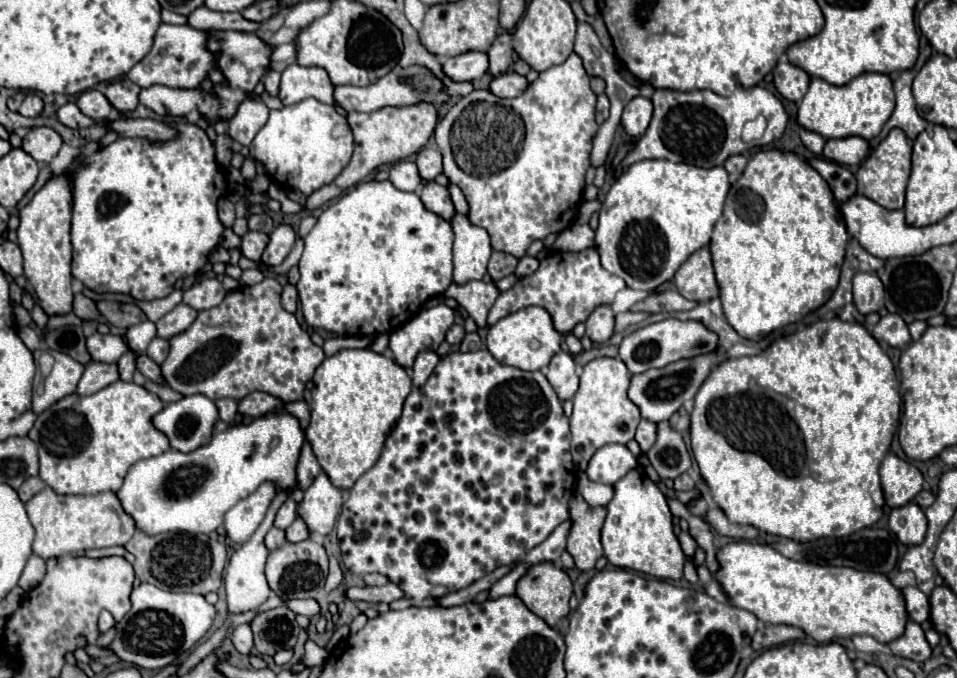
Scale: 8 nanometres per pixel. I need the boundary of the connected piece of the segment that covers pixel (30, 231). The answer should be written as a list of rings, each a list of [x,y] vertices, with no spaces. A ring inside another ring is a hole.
[[[68,174],[54,176],[46,182],[42,190],[20,210],[18,226],[18,246],[24,256],[24,276],[34,286],[38,304],[48,316],[64,316],[72,312],[72,276],[70,276],[70,204],[72,190]]]

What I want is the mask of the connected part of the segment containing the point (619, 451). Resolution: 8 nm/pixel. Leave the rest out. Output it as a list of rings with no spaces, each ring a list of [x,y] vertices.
[[[606,444],[596,450],[586,474],[594,482],[602,480],[604,484],[616,484],[616,480],[624,478],[634,468],[638,468],[638,460],[624,444]]]

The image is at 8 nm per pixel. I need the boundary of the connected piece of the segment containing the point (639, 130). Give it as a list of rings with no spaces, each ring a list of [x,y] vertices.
[[[636,96],[628,102],[622,114],[622,126],[632,138],[640,138],[652,118],[652,100],[644,96]]]

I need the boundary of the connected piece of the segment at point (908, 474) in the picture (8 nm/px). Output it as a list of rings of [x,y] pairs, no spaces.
[[[888,452],[880,466],[880,480],[886,504],[890,508],[898,508],[900,504],[908,504],[922,490],[922,474],[920,470],[898,458],[894,452]]]

